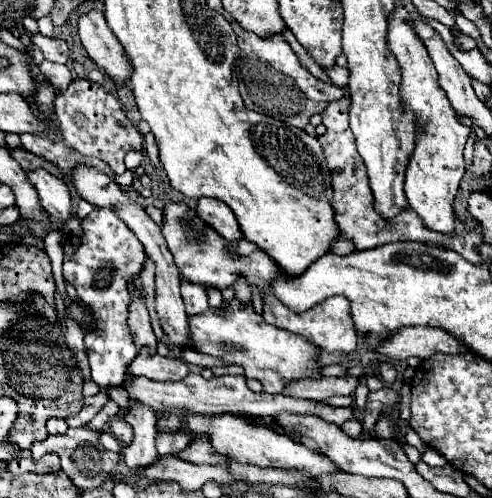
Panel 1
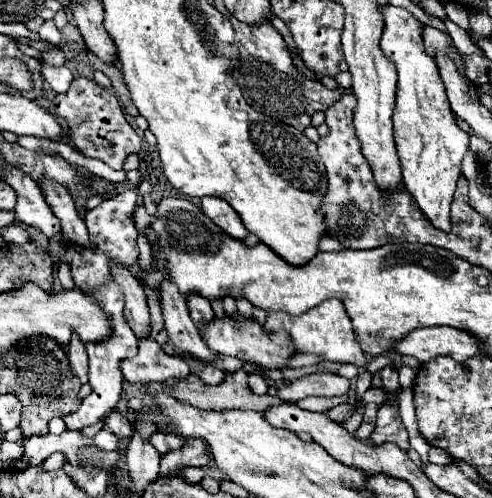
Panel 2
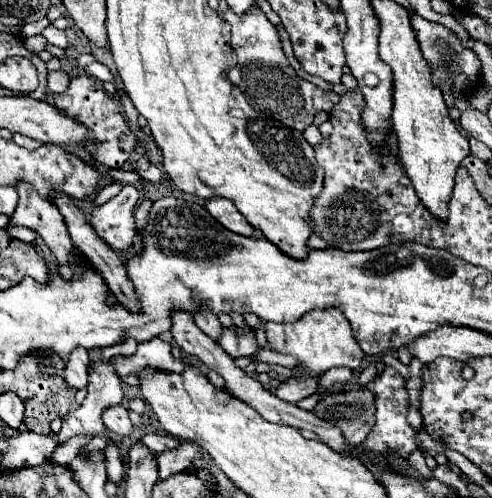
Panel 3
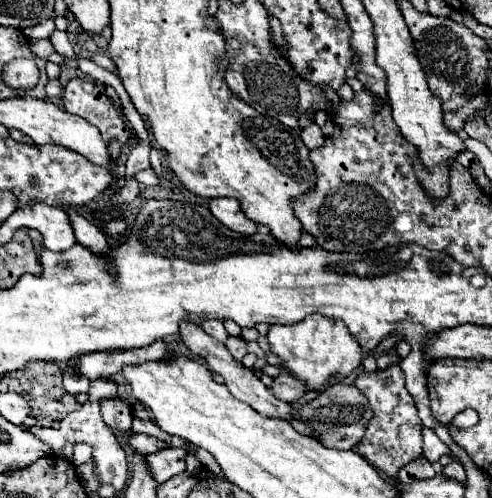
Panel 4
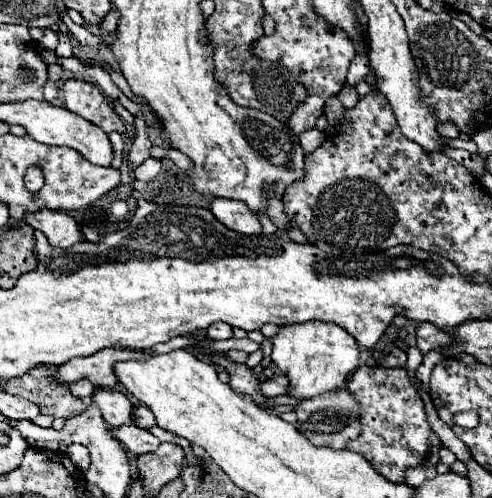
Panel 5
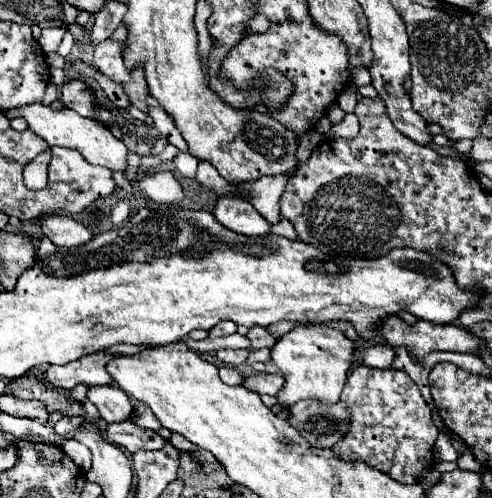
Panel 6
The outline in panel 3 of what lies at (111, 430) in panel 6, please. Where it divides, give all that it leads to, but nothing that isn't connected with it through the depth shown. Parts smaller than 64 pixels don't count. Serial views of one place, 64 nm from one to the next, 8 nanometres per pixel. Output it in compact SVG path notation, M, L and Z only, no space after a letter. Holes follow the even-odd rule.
M144 434L140 438L140 442L144 446L148 446L152 452L164 452L164 450L172 450L172 448L180 446L180 440L176 440L168 434Z

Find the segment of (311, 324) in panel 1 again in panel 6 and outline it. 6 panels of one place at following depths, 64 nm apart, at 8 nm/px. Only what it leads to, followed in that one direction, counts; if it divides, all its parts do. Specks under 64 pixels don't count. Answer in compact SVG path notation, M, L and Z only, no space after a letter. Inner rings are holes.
M298 324L288 334L278 338L272 348L272 362L278 366L278 370L286 380L284 388L278 394L280 404L292 406L308 398L316 398L324 404L338 402L348 372L354 364L354 350L356 350L354 340L346 338L344 332L328 328L324 324L312 324L312 326Z

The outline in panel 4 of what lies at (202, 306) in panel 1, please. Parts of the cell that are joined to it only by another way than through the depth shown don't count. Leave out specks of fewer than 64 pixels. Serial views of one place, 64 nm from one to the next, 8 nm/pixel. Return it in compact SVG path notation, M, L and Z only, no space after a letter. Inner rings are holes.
M204 320L202 328L206 334L210 334L212 338L216 338L220 342L226 342L226 338L228 338L228 332L224 330L224 324L220 320Z

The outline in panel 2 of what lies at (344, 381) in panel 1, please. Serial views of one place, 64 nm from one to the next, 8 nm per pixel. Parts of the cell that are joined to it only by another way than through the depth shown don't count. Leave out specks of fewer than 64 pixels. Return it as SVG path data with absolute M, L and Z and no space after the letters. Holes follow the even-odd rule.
M308 374L288 382L278 390L278 396L288 402L298 402L308 396L342 396L350 390L350 380L338 374Z

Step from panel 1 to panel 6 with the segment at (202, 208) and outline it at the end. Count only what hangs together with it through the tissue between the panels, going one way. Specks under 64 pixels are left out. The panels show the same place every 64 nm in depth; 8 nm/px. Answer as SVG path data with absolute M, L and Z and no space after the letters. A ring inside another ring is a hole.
M220 196L212 214L216 216L216 220L220 224L224 224L228 230L238 232L238 234L262 236L262 234L268 234L270 232L268 222L244 198Z

